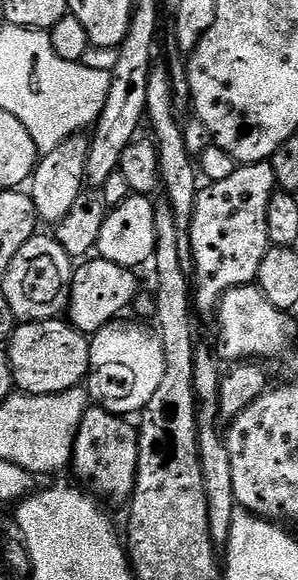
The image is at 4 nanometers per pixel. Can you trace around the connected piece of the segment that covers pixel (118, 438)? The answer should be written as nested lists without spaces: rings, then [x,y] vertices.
[[[97,405],[87,406],[74,435],[72,471],[78,474],[77,482],[99,500],[111,499],[114,503],[125,504],[134,494],[138,472],[138,433],[135,424],[110,415]]]

